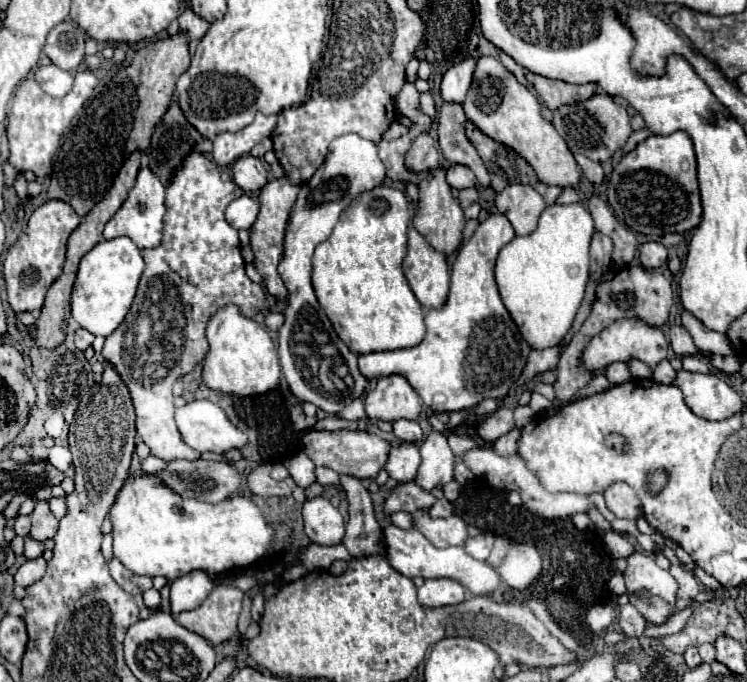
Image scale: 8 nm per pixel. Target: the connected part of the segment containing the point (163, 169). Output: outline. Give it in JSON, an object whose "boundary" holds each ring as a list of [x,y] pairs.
{"boundary":[[[172,99],[162,121],[154,127],[150,141],[150,171],[162,181],[164,187],[170,185],[172,177],[178,173],[186,157],[196,151],[202,135],[186,121],[180,105]]]}

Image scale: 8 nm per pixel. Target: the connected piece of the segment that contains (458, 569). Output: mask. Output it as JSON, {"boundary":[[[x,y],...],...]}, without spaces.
{"boundary":[[[390,523],[390,525],[382,527],[382,545],[384,545],[384,555],[386,555],[388,563],[398,573],[402,573],[402,575],[406,575],[410,579],[414,579],[418,575],[424,577],[424,579],[450,577],[450,579],[462,581],[462,585],[466,589],[470,589],[474,595],[492,593],[500,585],[498,573],[488,563],[470,557],[462,547],[438,549],[430,541],[426,541],[426,537],[422,537],[422,533],[418,533],[416,529],[400,529],[400,527]]]}

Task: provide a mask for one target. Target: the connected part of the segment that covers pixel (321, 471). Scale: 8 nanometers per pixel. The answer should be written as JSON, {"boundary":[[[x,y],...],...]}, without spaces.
{"boundary":[[[316,467],[316,481],[324,487],[326,485],[340,485],[338,483],[338,473],[328,469],[328,467]]]}

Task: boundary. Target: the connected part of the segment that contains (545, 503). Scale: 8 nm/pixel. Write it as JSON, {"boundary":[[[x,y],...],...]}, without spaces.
{"boundary":[[[476,447],[466,453],[462,453],[462,463],[476,475],[484,477],[492,487],[504,489],[504,491],[518,491],[522,497],[522,503],[540,517],[552,519],[552,517],[572,517],[574,513],[586,513],[586,509],[592,505],[586,495],[576,495],[576,493],[550,493],[542,487],[538,477],[526,467],[522,457],[518,453],[514,455],[498,455],[492,447]]]}

